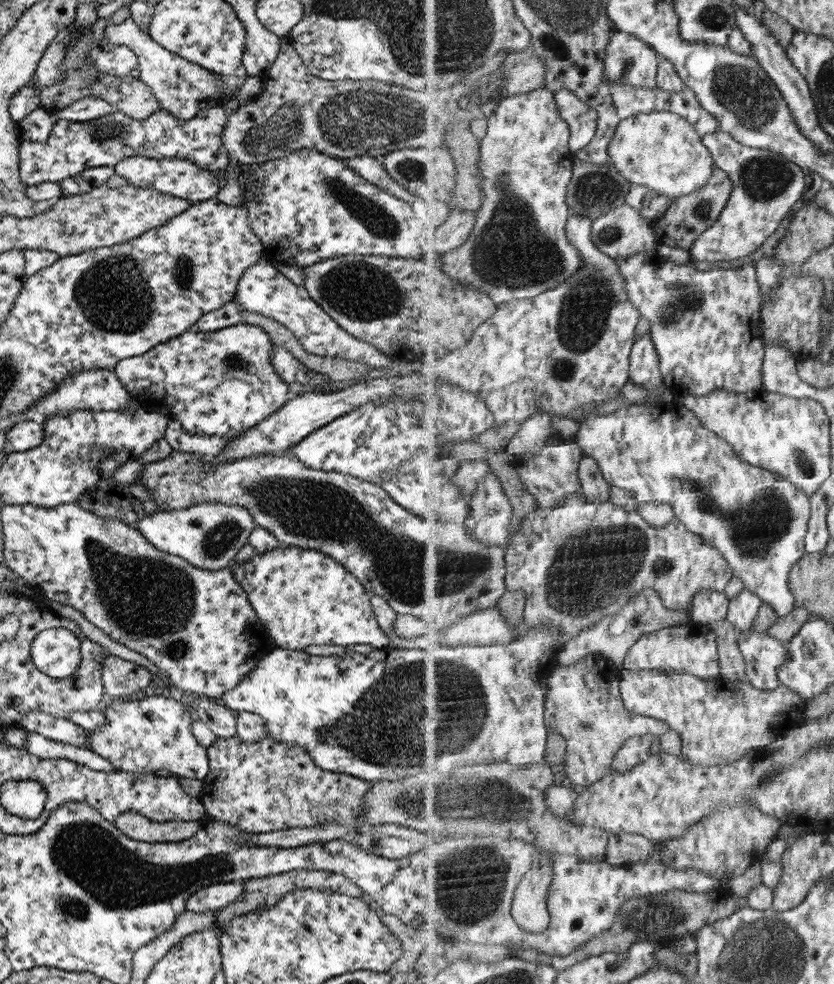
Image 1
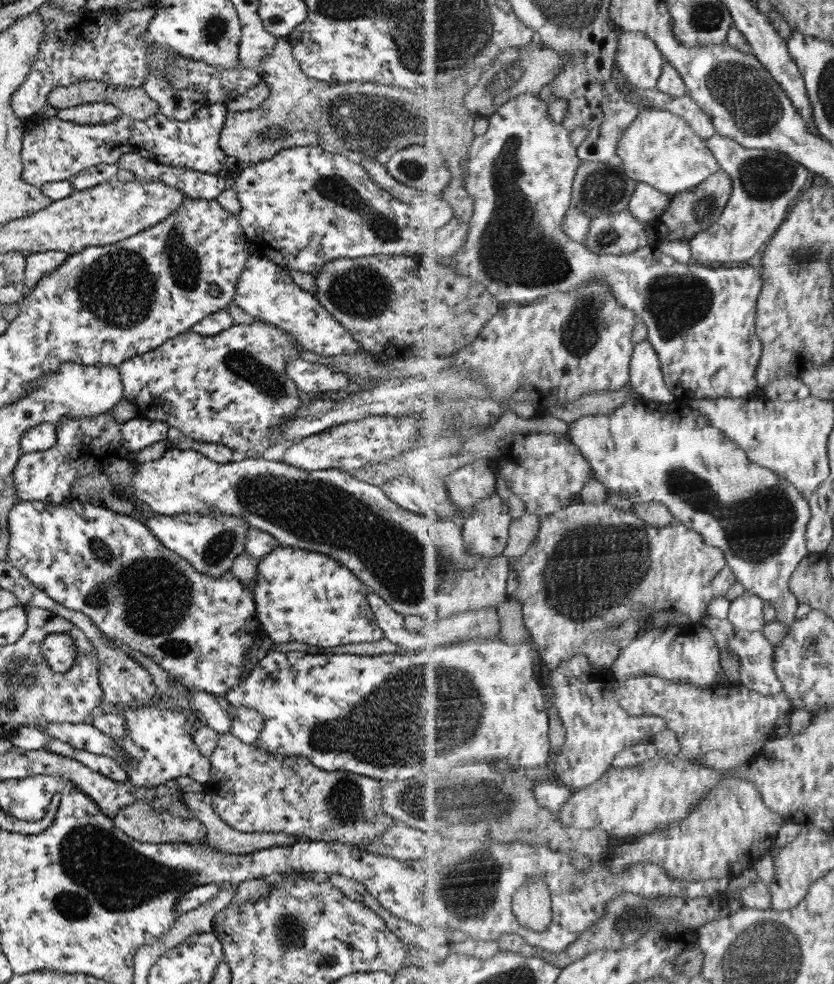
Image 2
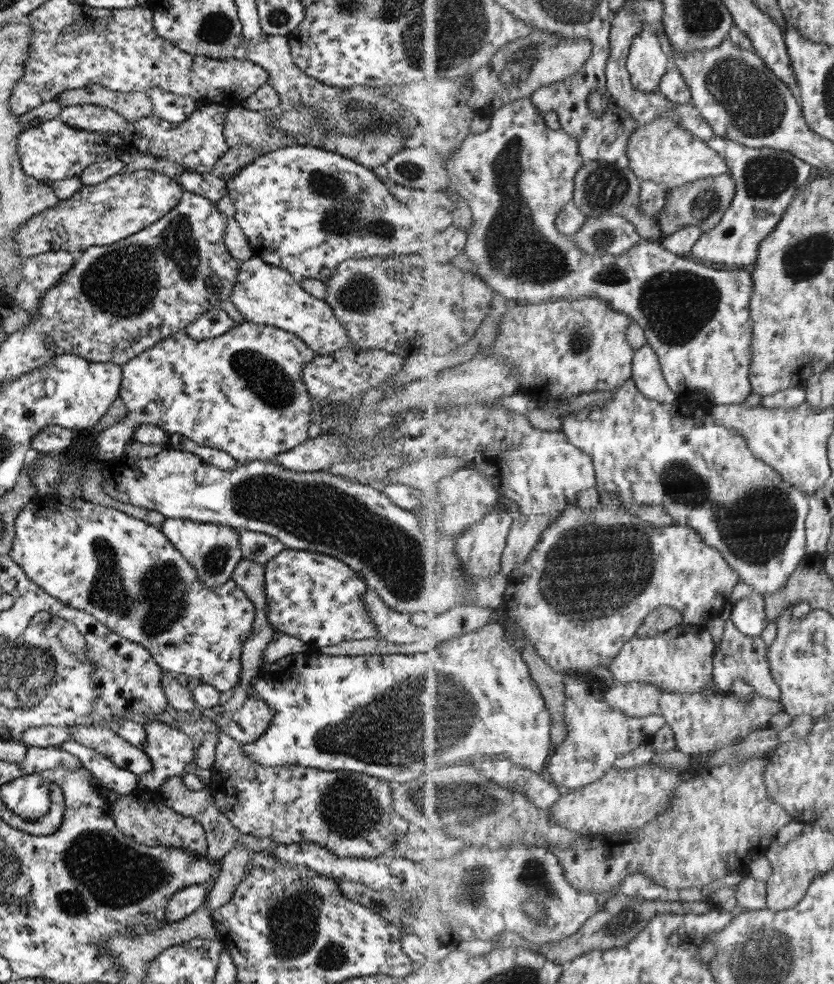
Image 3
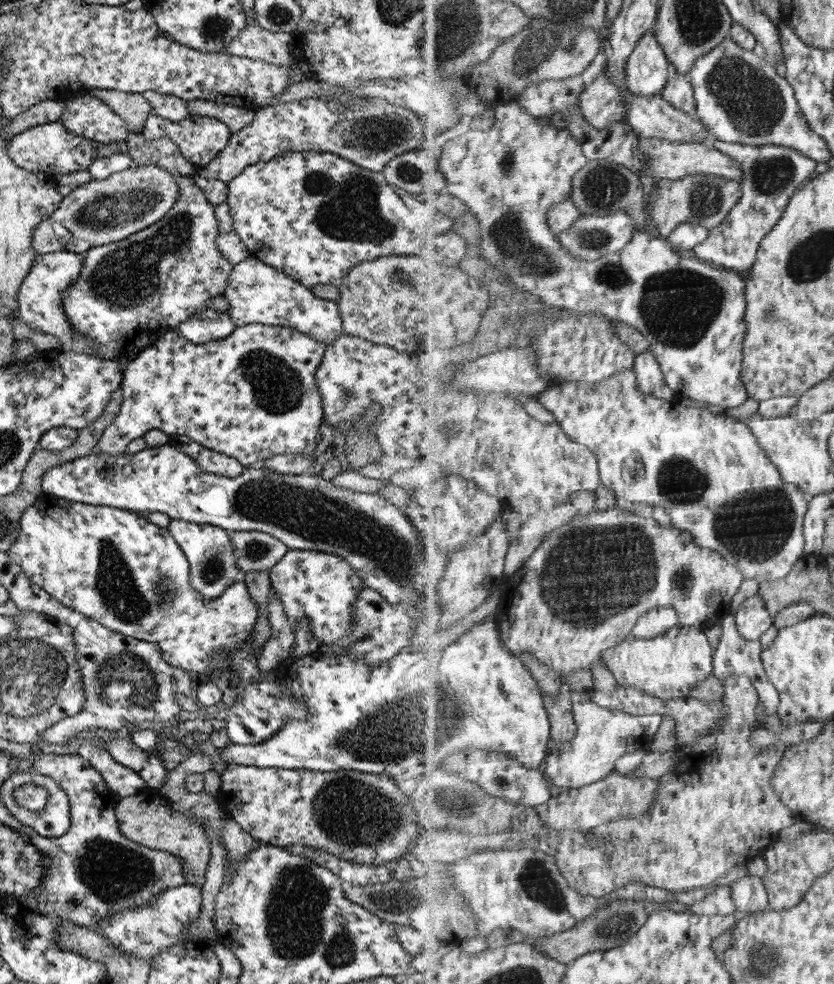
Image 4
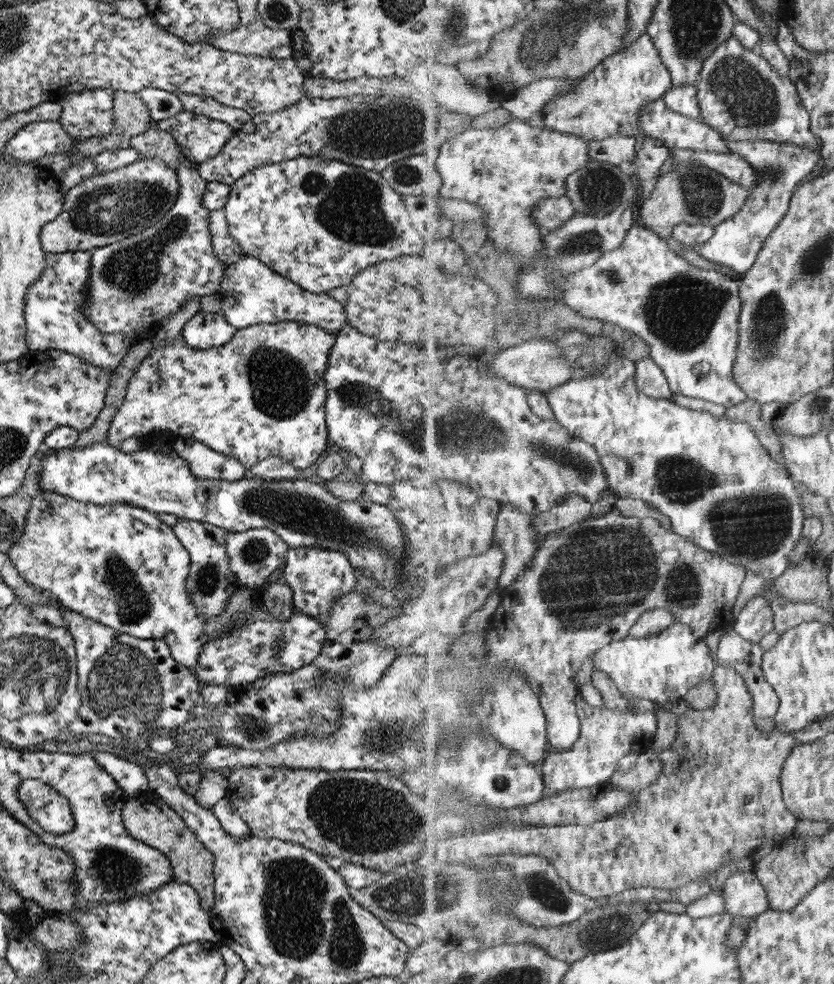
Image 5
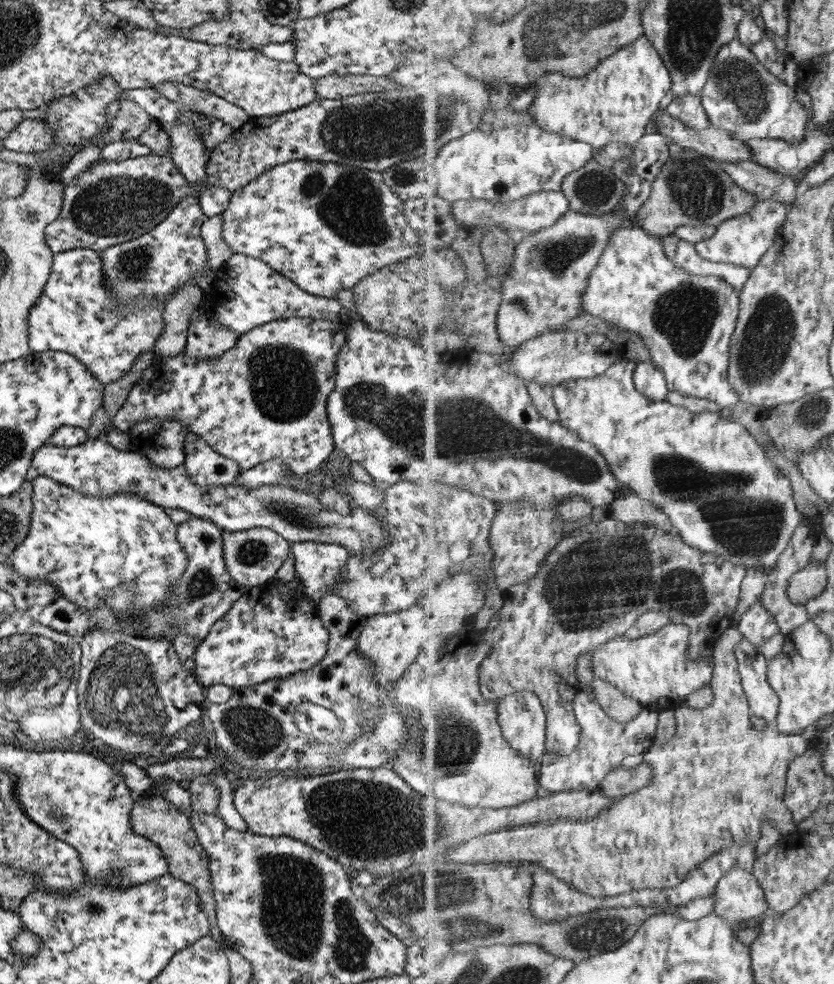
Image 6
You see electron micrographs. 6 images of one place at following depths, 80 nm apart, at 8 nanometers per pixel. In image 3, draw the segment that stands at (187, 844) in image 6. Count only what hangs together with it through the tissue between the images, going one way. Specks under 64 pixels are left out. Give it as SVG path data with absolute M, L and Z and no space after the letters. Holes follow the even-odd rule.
M133 789L121 795L110 806L110 817L117 830L131 840L145 846L166 846L189 851L202 857L206 854L206 838L203 827L191 817L171 810L158 790Z

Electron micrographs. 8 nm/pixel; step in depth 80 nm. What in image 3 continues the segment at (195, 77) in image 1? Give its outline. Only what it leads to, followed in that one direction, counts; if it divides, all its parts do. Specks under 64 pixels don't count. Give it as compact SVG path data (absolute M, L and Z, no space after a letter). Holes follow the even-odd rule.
M149 88L145 94L152 102L152 114L170 123L183 122L199 103L193 97L163 92L159 88Z

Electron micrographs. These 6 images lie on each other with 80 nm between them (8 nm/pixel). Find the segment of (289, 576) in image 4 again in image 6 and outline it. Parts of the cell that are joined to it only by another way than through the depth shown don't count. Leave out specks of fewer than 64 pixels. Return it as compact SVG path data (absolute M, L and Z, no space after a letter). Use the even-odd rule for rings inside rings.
M296 542L290 543L290 554L293 554L290 564L293 566L295 580L300 581L304 601L313 604L318 610L318 603L324 592L327 590L329 594L330 586L334 586L340 580L350 552L344 546L333 543Z

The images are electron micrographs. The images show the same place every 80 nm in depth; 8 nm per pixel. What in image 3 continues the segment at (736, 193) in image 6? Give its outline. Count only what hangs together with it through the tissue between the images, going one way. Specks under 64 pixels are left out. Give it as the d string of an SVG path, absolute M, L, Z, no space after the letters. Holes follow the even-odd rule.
M729 173L719 177L702 178L685 186L669 188L668 200L657 215L658 224L665 236L675 234L687 226L699 226L703 232L712 230L720 225L725 211L732 205L735 197L736 180Z

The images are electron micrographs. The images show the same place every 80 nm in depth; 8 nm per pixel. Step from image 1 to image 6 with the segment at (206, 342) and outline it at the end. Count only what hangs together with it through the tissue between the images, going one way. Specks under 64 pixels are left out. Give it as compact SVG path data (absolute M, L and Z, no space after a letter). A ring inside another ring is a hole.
M348 316L348 318L349 320L346 320L345 323L335 320L317 320L316 318L299 317L289 317L266 322L265 324L261 324L261 326L253 327L251 330L240 334L236 337L235 344L231 348L228 348L223 354L220 354L214 359L196 359L187 356L183 351L169 357L167 360L155 356L151 364L143 370L136 384L127 393L121 409L112 418L113 430L117 433L127 434L129 428L133 427L133 423L145 421L146 418L150 418L151 421L161 421L161 423L166 418L176 418L185 427L187 433L195 434L197 437L203 439L217 454L221 454L225 458L231 458L240 470L244 471L253 468L253 466L260 465L261 462L278 460L281 466L288 470L290 476L305 475L306 473L314 474L325 464L325 460L329 458L331 451L334 449L331 427L329 427L329 420L326 415L326 400L329 393L334 389L334 362L337 351L341 345L344 345L344 330L352 320L351 316Z

